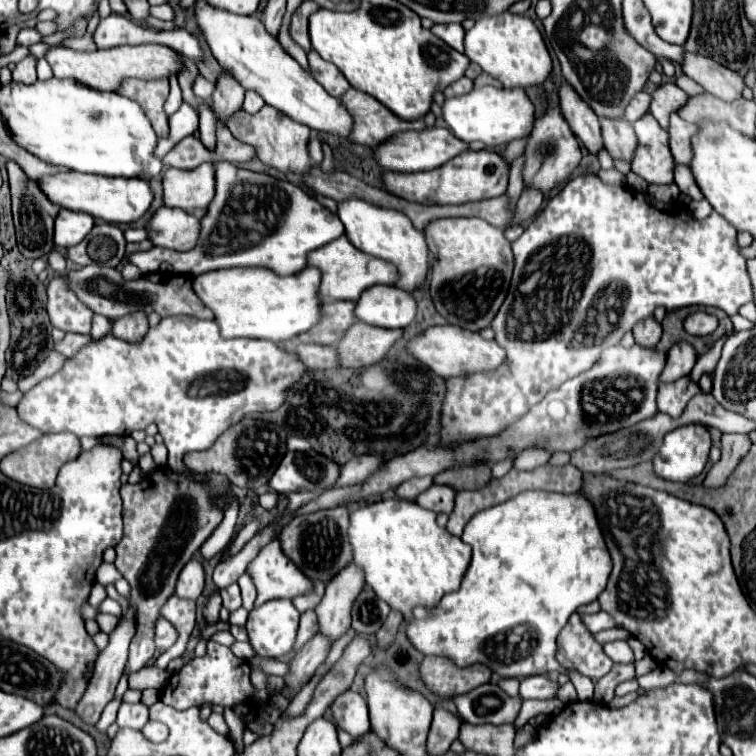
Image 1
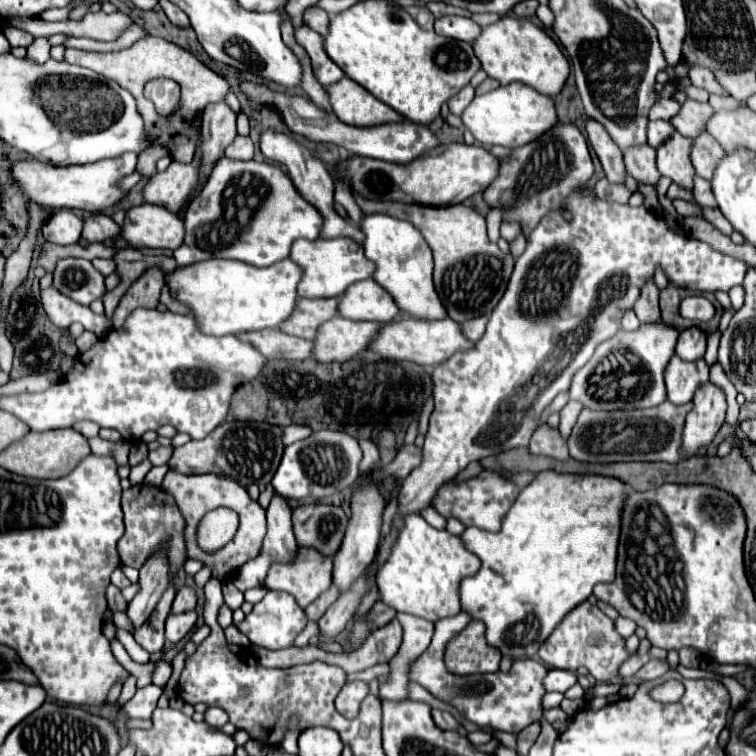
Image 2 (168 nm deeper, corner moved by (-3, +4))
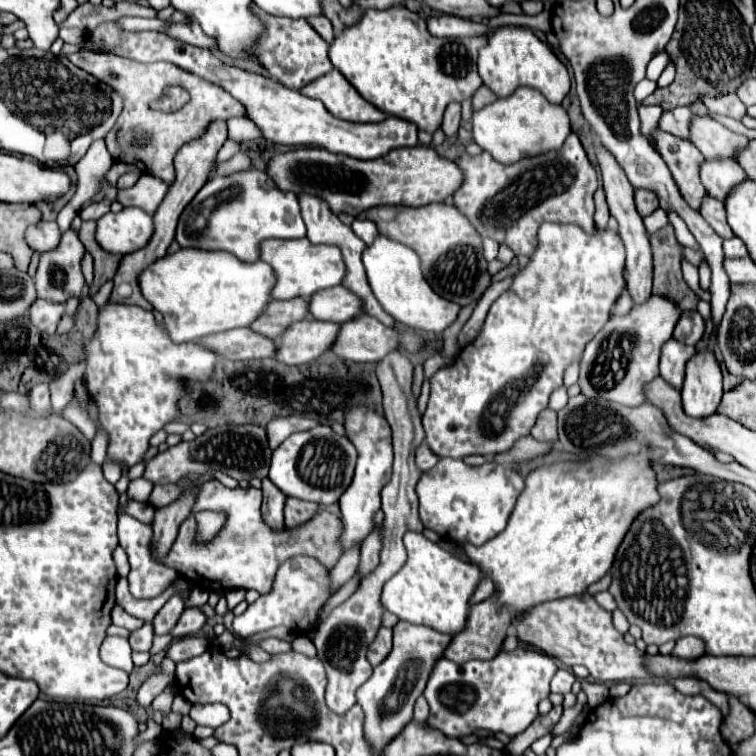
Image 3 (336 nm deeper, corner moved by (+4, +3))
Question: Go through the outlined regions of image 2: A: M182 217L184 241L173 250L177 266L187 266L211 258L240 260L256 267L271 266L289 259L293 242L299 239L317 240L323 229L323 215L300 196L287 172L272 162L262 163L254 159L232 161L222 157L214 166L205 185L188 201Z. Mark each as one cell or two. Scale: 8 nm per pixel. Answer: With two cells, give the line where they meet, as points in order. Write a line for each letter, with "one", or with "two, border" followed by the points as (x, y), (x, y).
A: one

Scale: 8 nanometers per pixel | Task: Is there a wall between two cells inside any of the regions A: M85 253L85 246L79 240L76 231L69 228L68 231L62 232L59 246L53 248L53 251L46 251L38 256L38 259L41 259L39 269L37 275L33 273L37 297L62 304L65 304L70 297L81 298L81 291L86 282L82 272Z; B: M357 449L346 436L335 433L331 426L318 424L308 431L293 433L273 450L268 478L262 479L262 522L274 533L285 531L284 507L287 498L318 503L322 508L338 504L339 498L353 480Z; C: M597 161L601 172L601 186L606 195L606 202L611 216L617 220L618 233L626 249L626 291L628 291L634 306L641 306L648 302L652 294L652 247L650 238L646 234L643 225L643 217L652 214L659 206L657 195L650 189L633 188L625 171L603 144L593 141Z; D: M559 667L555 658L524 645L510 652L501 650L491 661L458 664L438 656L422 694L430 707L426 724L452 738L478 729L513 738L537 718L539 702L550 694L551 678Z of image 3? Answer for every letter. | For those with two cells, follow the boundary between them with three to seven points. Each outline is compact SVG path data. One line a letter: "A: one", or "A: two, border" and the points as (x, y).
A: one
B: two, border (268, 477), (277, 487), (288, 497)
C: two, border (634, 188), (633, 201), (636, 210), (642, 217)
D: one

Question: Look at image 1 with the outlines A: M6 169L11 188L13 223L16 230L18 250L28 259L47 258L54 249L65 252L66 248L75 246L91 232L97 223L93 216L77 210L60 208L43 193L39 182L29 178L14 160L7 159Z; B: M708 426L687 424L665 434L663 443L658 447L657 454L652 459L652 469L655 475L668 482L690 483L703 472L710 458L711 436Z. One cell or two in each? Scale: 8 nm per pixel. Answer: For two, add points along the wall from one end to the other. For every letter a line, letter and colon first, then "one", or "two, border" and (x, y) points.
A: two, border (61, 208), (53, 222), (53, 240), (56, 248)
B: one

